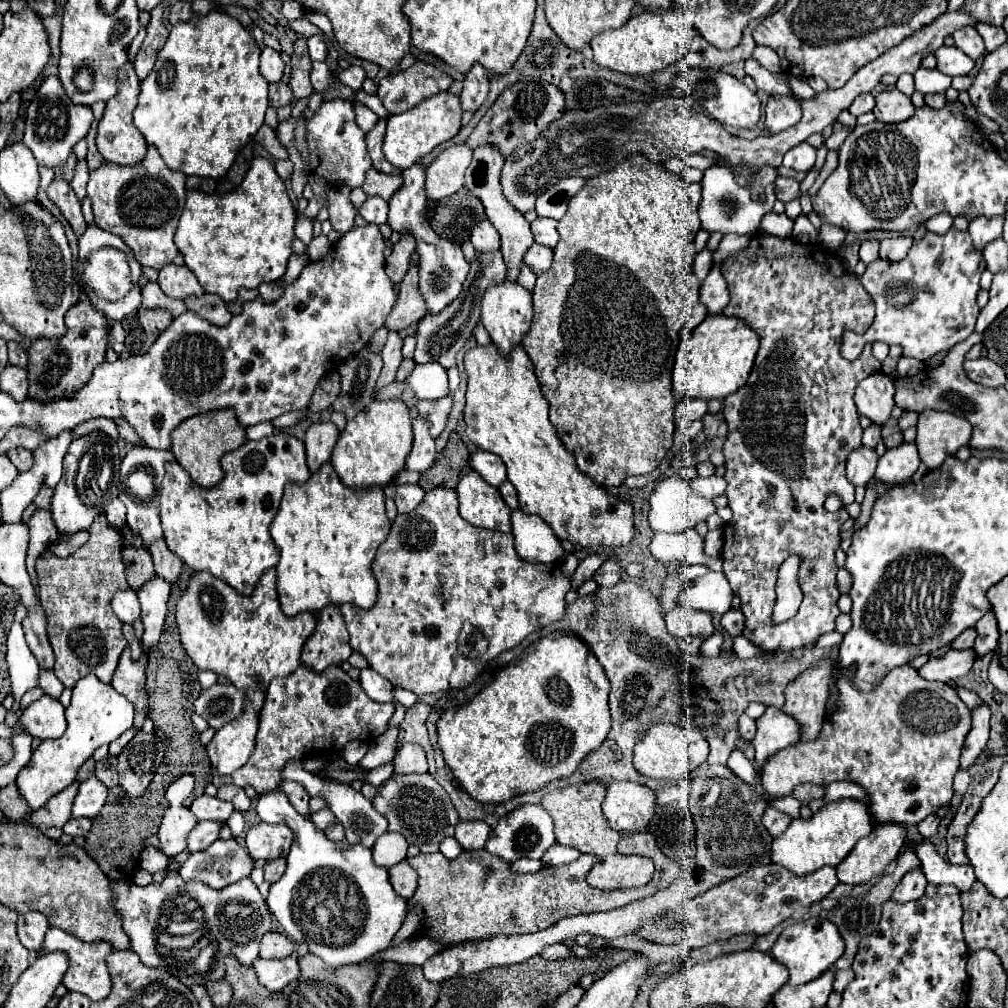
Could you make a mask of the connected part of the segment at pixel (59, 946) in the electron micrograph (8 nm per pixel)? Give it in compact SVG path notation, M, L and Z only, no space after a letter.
M48 929L42 953L52 953L52 951L66 951L70 955L70 967L68 967L64 981L62 981L68 987L68 991L82 993L82 995L90 997L92 1001L100 1001L100 999L108 997L108 993L112 991L112 977L108 977L108 969L106 969L108 965L104 965L104 957L108 953L116 951L114 947L110 947L104 941L94 941L94 943L80 941L78 937L66 933L62 929Z

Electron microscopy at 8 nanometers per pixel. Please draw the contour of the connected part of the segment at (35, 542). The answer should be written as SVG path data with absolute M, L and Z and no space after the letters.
M38 509L32 519L28 521L30 527L30 547L28 547L28 573L32 577L32 583L36 585L36 573L34 573L34 561L36 557L52 543L58 541L58 529L52 521L52 511Z

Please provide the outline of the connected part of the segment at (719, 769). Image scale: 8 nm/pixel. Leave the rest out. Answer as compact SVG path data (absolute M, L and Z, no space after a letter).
M704 765L700 775L688 781L690 795L686 811L696 827L696 865L722 879L732 879L746 873L750 867L770 863L772 837L762 827L760 819L766 803L756 797L752 787L736 777L726 765Z

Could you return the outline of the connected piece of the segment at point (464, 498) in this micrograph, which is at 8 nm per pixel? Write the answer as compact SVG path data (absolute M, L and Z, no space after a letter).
M468 471L458 487L460 517L474 527L492 531L510 531L510 509L500 497L500 491L488 485L476 471Z

